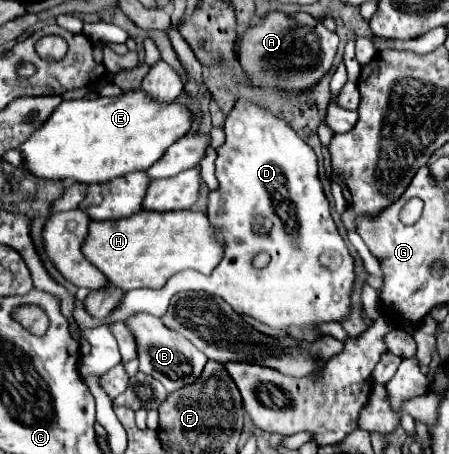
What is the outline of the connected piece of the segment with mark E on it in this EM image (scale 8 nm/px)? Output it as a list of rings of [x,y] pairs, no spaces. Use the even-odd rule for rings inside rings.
[[[144,91],[120,97],[62,101],[54,113],[20,147],[22,167],[38,179],[106,183],[134,171],[146,171],[160,155],[190,129],[192,115],[178,103],[156,103]]]

